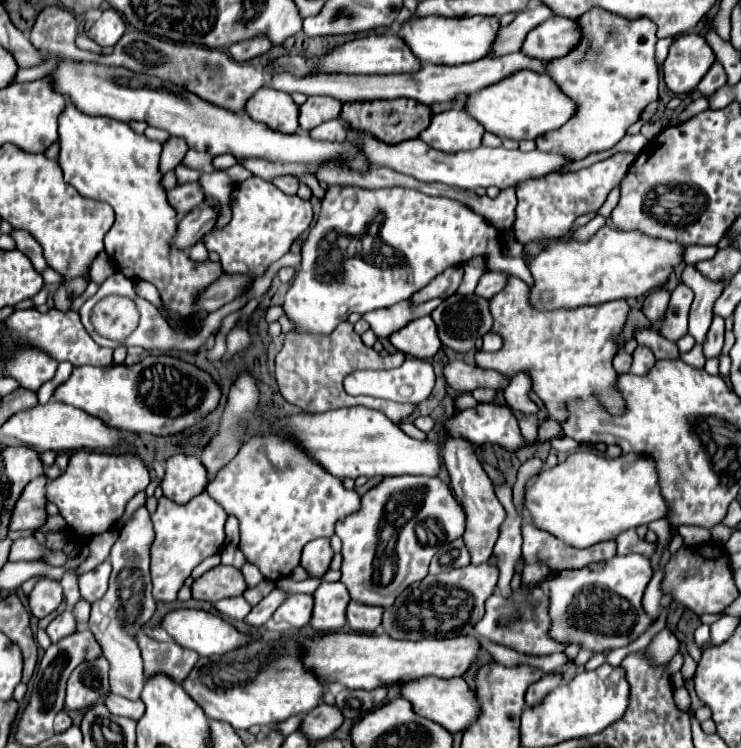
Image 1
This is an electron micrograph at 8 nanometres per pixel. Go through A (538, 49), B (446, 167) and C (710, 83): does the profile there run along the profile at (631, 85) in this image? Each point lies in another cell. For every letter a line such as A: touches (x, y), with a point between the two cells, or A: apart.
A: touches (575, 47)
B: touches (556, 152)
C: apart

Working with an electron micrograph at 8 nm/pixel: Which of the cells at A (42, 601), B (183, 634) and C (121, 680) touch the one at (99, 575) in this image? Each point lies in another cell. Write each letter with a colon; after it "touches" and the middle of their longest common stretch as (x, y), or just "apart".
A: apart
B: apart
C: touches (107, 583)

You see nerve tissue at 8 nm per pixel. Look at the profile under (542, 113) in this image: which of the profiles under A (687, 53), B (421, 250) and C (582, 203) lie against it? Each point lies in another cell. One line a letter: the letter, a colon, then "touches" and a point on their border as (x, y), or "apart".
A: apart
B: apart
C: apart

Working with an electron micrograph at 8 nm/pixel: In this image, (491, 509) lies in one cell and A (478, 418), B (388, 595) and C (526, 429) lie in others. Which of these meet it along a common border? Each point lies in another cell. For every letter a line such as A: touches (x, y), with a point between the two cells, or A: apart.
A: touches (459, 437)
B: touches (460, 507)
C: apart

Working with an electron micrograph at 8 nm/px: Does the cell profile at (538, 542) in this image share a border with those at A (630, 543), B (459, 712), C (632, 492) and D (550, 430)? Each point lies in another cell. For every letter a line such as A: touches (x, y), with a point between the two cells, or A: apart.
A: touches (616, 546)
B: apart
C: touches (568, 542)
D: apart

